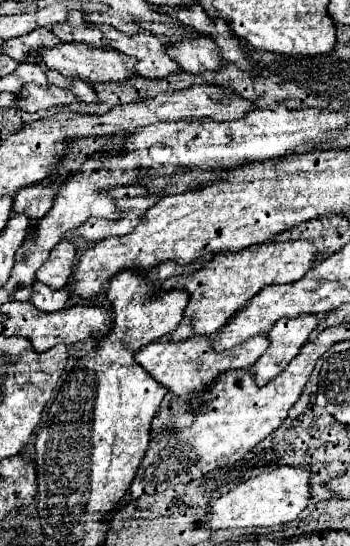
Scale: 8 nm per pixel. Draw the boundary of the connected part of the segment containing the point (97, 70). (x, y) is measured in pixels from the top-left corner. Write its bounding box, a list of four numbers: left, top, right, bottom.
[29,44,135,84]

